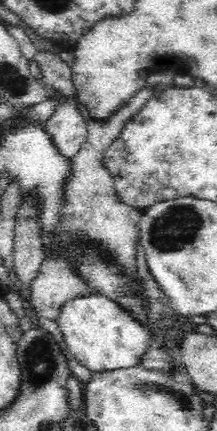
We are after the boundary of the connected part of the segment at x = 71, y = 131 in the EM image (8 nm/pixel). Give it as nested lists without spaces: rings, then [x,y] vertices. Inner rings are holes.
[[[71,101],[61,102],[46,121],[45,130],[51,134],[59,152],[72,159],[87,141],[86,113]]]

